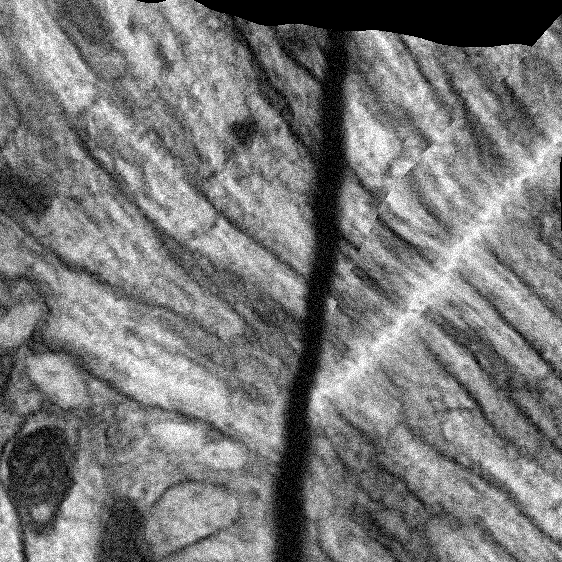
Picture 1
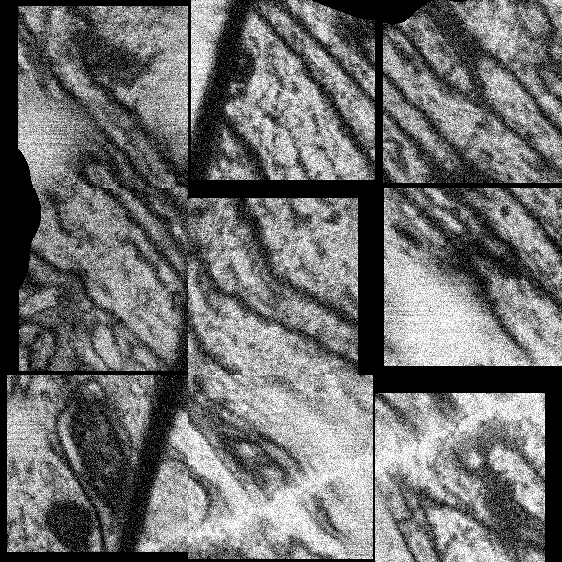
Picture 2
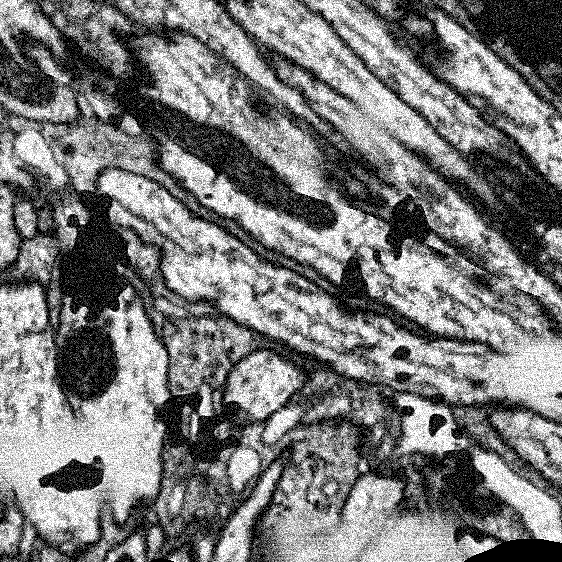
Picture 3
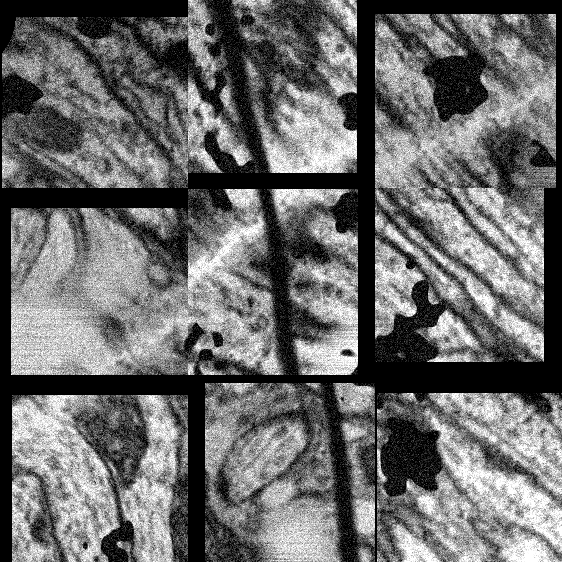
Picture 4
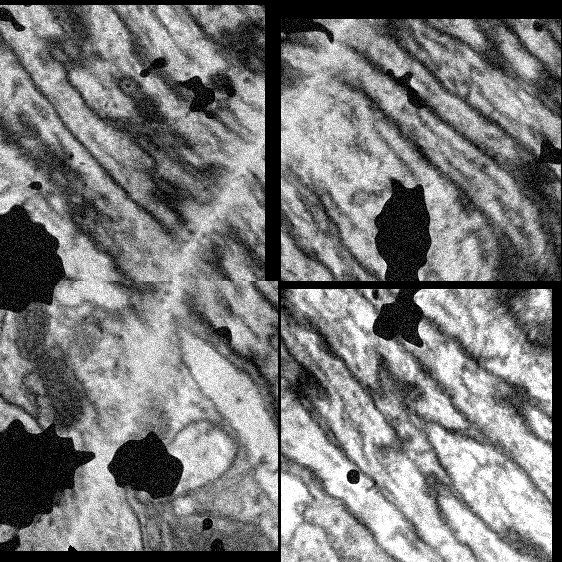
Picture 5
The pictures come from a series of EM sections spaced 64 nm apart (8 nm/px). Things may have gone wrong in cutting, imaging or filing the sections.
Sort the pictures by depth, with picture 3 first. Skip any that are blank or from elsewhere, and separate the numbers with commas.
3, 4, 1, 2, 5

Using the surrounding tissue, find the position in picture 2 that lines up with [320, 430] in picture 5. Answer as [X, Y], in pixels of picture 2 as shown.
[285, 468]

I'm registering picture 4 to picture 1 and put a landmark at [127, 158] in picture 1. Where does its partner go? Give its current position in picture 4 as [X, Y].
[151, 95]

